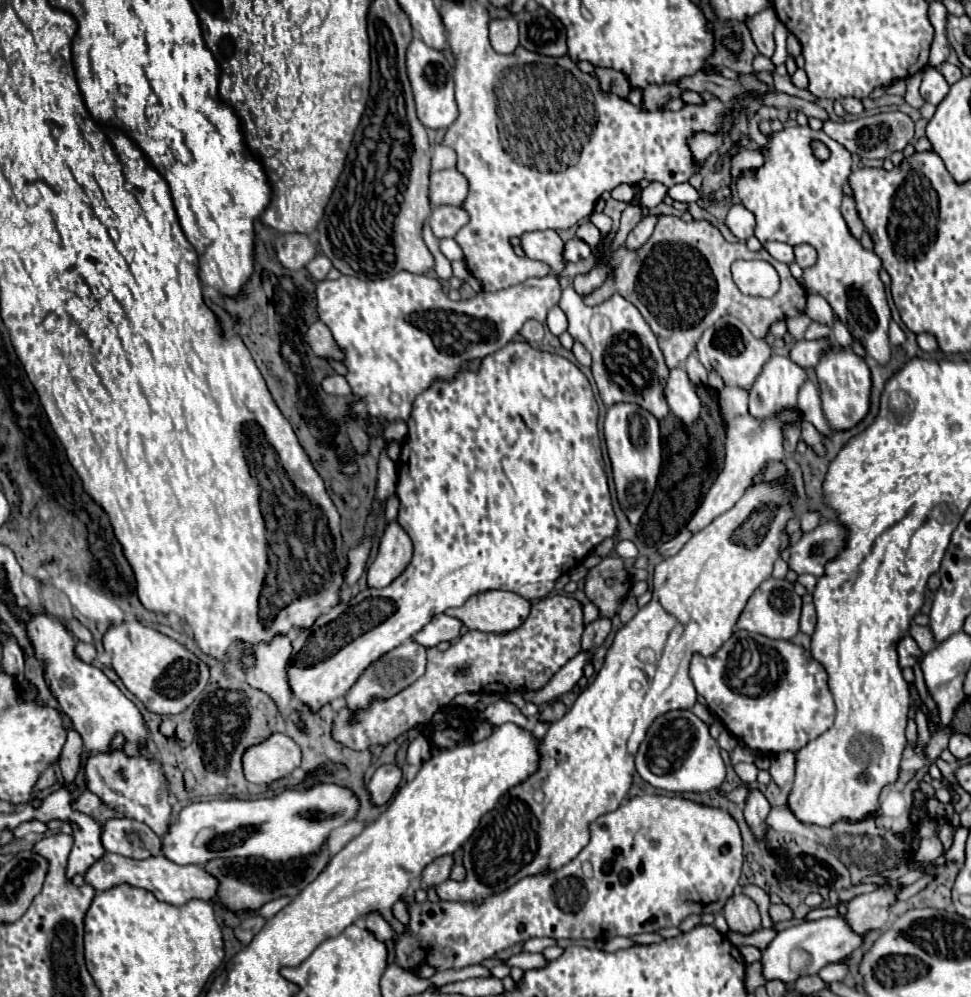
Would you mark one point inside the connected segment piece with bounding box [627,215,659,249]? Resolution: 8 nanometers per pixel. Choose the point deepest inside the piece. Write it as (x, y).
(642, 232)

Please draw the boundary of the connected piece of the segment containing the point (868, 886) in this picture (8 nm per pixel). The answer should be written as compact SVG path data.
M866 883L859 886L852 886L849 889L841 890L838 895L838 900L849 902L857 895L860 895L863 893L869 893L871 891L875 891L875 889L878 889L878 888L879 886L877 886L877 883Z

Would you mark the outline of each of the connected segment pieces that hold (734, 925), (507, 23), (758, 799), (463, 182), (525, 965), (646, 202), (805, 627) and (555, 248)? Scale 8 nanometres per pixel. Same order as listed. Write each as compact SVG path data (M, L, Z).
M743 893L733 895L723 905L722 914L727 919L727 925L731 931L739 931L745 935L757 931L761 925L761 915L759 915L757 903Z
M493 19L489 23L489 39L497 53L511 53L519 45L519 31L517 31L517 19Z
M747 789L747 799L745 799L745 809L743 815L751 827L751 831L755 831L755 835L759 835L759 839L765 835L767 831L767 823L765 817L769 815L769 801L765 799L761 789Z
M443 169L429 175L429 201L439 205L461 205L467 197L467 179L455 169Z
M519 953L519 955L513 955L505 961L509 967L519 967L523 971L531 971L531 969L541 969L547 965L547 959L543 953Z
M653 181L653 183L649 183L649 185L641 191L639 205L641 205L641 207L647 207L647 209L653 209L653 207L657 207L657 205L665 199L665 195L667 195L667 187L665 187L663 183Z
M805 603L803 605L803 611L801 611L801 631L811 635L811 631L815 629L815 605L813 603Z
M551 229L547 231L529 231L521 237L521 247L529 259L543 261L551 267L551 271L557 275L563 269L563 241L559 235Z

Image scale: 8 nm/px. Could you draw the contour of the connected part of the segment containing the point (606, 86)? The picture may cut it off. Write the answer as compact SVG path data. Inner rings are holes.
M595 69L593 75L599 79L603 91L613 93L613 95L617 95L621 99L627 99L631 89L629 89L627 77L621 71L615 71L615 69Z

